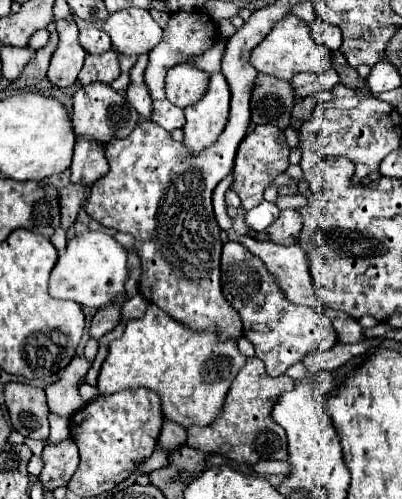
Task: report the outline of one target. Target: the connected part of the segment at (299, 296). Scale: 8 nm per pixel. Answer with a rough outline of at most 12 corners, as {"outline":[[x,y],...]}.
{"outline":[[237,242],[265,262],[291,302],[317,304],[309,254],[299,244]]}

